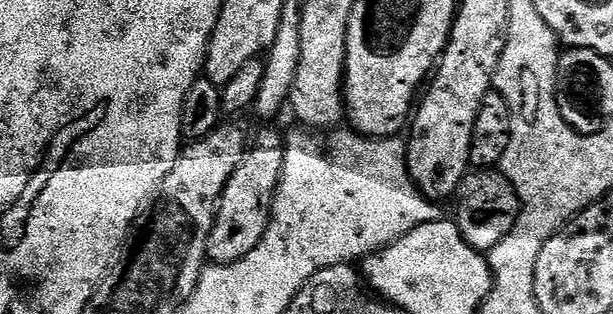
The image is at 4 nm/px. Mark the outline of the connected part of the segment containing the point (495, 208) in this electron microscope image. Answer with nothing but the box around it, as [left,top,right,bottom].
[455,170,521,254]

